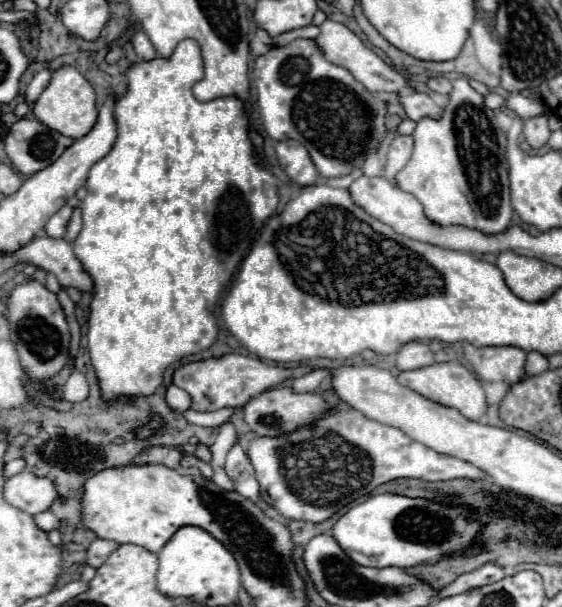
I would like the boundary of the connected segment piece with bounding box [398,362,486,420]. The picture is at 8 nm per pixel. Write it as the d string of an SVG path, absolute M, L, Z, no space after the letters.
M444 362L444 364L432 364L426 368L400 372L398 382L442 406L458 408L470 420L480 420L486 412L486 396L484 396L482 382L476 380L474 374L468 368L464 368L460 362Z

